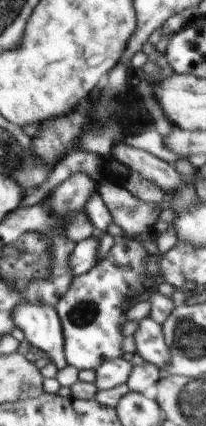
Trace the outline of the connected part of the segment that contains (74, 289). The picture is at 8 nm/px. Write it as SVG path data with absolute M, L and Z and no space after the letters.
M115 236L114 244L107 256L89 271L73 278L69 289L54 307L61 320L67 364L76 367L79 372L81 370L96 370L106 361L122 357L125 353L123 351L123 339L126 338L123 335L123 325L128 322L126 313L130 309L128 301L138 298L144 291L147 291L147 287L143 285L143 279L145 279L145 261L149 256L139 240Z

